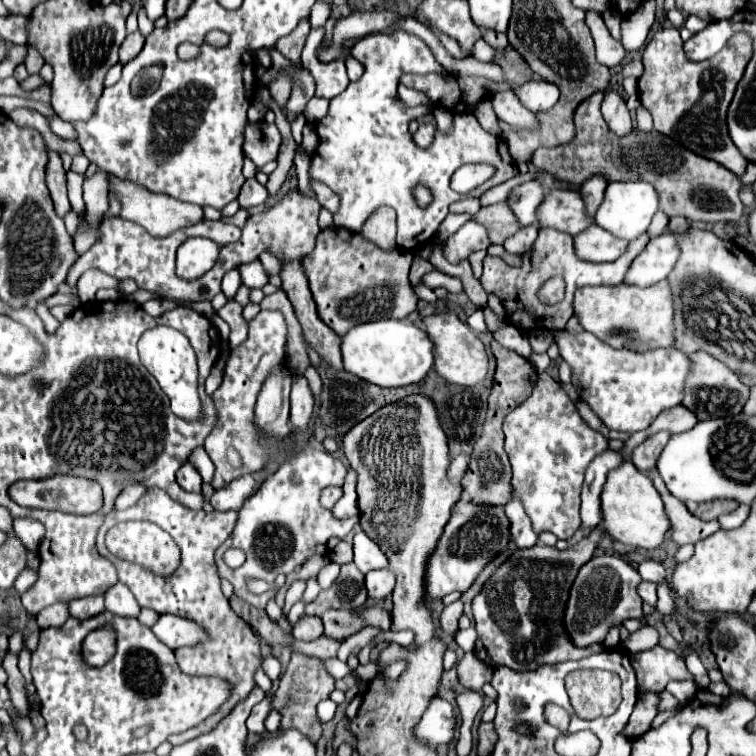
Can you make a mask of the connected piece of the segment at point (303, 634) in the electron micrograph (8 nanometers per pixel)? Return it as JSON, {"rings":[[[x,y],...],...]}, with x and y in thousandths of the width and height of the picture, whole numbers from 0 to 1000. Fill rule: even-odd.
{"rings":[[[397,815],[394,823],[386,831],[386,841],[392,847],[418,847],[429,839],[429,828],[426,828],[426,817],[423,815]]]}

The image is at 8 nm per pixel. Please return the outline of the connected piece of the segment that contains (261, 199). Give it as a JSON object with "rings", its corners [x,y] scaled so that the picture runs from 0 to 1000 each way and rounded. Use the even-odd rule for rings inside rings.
{"rings":[[[328,235],[320,249],[317,249],[317,259],[315,259],[315,270],[317,275],[336,275],[344,272],[354,265],[354,251],[352,246],[347,246],[339,235]]]}

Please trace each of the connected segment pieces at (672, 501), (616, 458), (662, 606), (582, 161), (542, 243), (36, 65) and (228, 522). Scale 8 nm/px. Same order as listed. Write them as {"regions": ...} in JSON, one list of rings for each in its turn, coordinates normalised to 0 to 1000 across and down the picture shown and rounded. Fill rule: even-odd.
{"regions":[[[[868,619],[857,624],[857,630],[862,632],[868,648],[876,656],[878,664],[878,677],[884,683],[886,690],[886,712],[892,714],[894,722],[905,722],[905,720],[921,720],[929,712],[937,712],[939,706],[944,706],[947,701],[952,701],[952,693],[947,688],[931,690],[921,683],[915,683],[910,677],[910,672],[905,669],[905,664],[899,664],[897,659],[892,659],[884,646],[876,640]]],[[[802,593],[796,601],[791,601],[778,622],[775,622],[775,632],[772,632],[772,646],[770,646],[770,698],[778,696],[791,696],[796,683],[794,683],[794,653],[796,653],[796,643],[802,638],[802,627],[810,619],[817,619],[825,611],[823,601],[815,595]]],[[[873,770],[870,772],[870,799],[868,799],[868,807],[876,812],[876,815],[886,815],[894,810],[894,796],[889,788],[884,788],[884,770]]],[[[788,122],[770,132],[759,148],[762,180],[741,193],[720,196],[714,193],[701,214],[712,228],[722,228],[741,241],[770,243],[783,233],[802,233],[804,241],[812,238],[852,238],[860,241],[873,262],[873,278],[889,286],[905,286],[921,294],[955,294],[979,291],[984,286],[984,270],[976,262],[979,238],[955,217],[923,206],[907,196],[894,196],[892,185],[862,172],[844,175],[836,172],[831,180],[812,180],[802,167],[796,153],[795,136],[799,124]],[[942,243],[942,251],[939,251]]],[[[714,304],[709,320],[704,323],[704,328],[698,333],[693,333],[690,349],[688,352],[672,352],[664,341],[659,339],[643,339],[640,341],[640,360],[635,368],[638,381],[646,389],[656,389],[661,402],[669,410],[669,421],[675,429],[698,437],[704,431],[709,431],[712,426],[717,426],[720,421],[730,421],[730,434],[735,431],[735,437],[746,437],[751,421],[757,418],[754,410],[754,399],[759,394],[759,384],[767,378],[791,378],[791,376],[820,376],[825,370],[828,357],[833,354],[833,347],[849,333],[849,328],[857,323],[857,310],[852,307],[849,312],[833,317],[828,333],[812,344],[812,347],[799,347],[799,349],[786,349],[786,347],[775,347],[762,341],[759,336],[759,317],[754,310],[749,307],[738,307],[738,304]],[[730,365],[743,365],[749,373],[749,392],[741,402],[733,405],[717,405],[709,394],[709,384],[714,381],[717,373],[722,373]]],[[[37,63],[37,74],[34,74],[34,93],[37,98],[50,98],[53,90],[58,87],[58,77],[53,74],[53,69],[48,63]]],[[[198,646],[193,651],[193,656],[188,656],[188,661],[177,672],[169,672],[164,677],[148,675],[140,683],[140,688],[130,704],[130,730],[153,749],[159,770],[175,780],[175,786],[180,788],[180,794],[188,804],[198,804],[198,807],[212,810],[212,812],[235,812],[235,815],[254,817],[257,823],[267,825],[278,836],[278,847],[272,852],[233,860],[233,876],[235,876],[238,886],[249,894],[286,894],[286,897],[304,902],[304,907],[307,907],[304,923],[288,937],[286,950],[278,947],[278,950],[272,950],[272,955],[267,955],[267,958],[262,958],[262,960],[257,960],[241,971],[225,974],[225,981],[230,987],[275,968],[275,963],[288,958],[288,952],[294,952],[304,942],[304,937],[310,937],[310,931],[323,926],[339,905],[336,902],[336,884],[341,884],[347,878],[344,847],[339,844],[333,831],[307,810],[302,791],[291,780],[291,765],[288,765],[286,746],[283,746],[283,730],[304,709],[312,685],[315,685],[315,677],[272,680],[270,675],[257,677],[257,675],[241,672],[241,667],[225,661],[225,656],[220,656],[220,651]],[[169,688],[204,690],[235,717],[235,722],[241,728],[241,746],[238,746],[235,757],[230,757],[230,762],[225,762],[225,765],[198,762],[198,757],[180,751],[180,746],[172,746],[167,741],[156,741],[151,733],[143,730],[143,725],[138,722],[138,706],[151,693],[169,690]]]]}

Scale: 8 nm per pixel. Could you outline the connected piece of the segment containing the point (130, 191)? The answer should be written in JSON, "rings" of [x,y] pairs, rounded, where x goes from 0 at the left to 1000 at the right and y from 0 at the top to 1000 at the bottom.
{"rings":[[[146,233],[146,241],[151,243],[151,251],[153,251],[153,257],[156,257],[159,267],[161,267],[161,280],[159,280],[159,286],[167,288],[167,291],[172,291],[172,294],[180,294],[180,296],[188,299],[198,312],[217,315],[217,312],[225,312],[225,310],[233,307],[233,304],[257,299],[257,296],[262,296],[262,294],[270,291],[270,280],[267,280],[267,275],[259,272],[259,270],[246,270],[246,267],[230,265],[230,262],[225,262],[225,259],[193,254],[190,249],[183,249],[183,243],[156,238],[153,233]]]}

